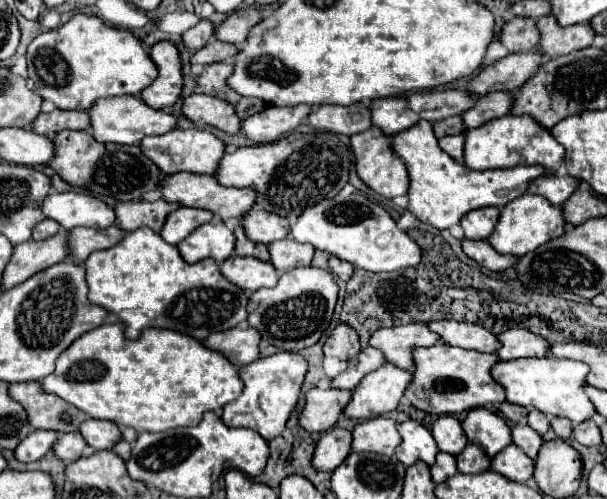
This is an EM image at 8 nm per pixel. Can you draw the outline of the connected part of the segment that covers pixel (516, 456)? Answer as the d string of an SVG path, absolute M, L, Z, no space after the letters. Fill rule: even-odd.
M512 443L506 449L502 449L498 455L492 457L490 469L508 477L510 481L526 483L534 473L534 461L526 457L526 453L522 453L522 449L518 449Z

